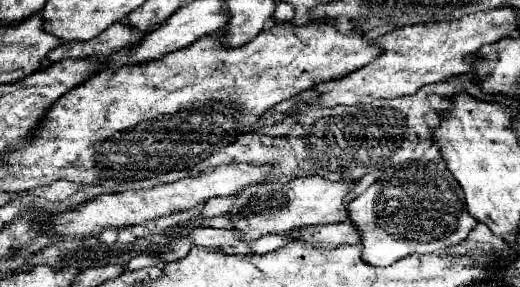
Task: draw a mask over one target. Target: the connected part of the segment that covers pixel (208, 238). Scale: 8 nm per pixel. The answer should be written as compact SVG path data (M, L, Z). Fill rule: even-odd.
M196 229L192 235L188 235L194 245L210 249L210 251L222 251L222 253L248 253L248 241L240 241L236 231L228 229Z

